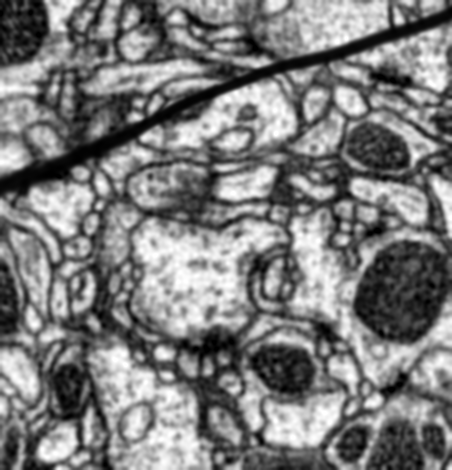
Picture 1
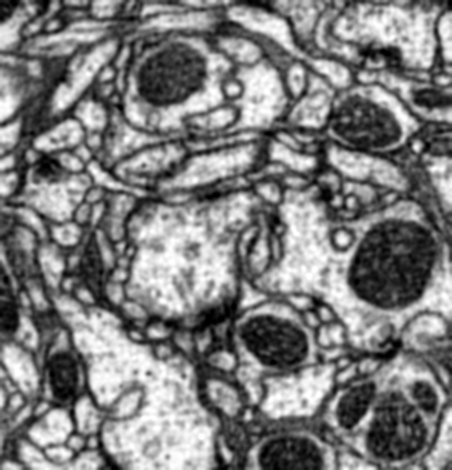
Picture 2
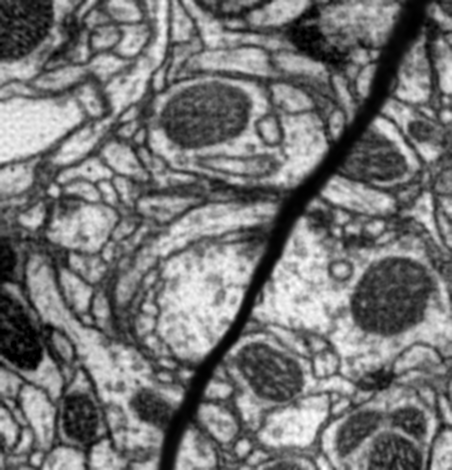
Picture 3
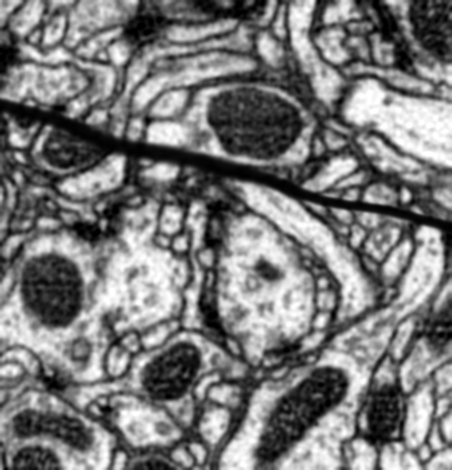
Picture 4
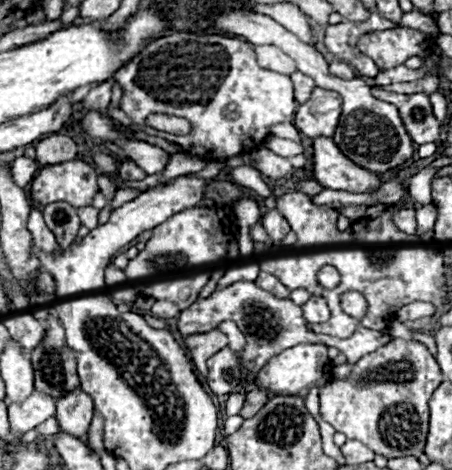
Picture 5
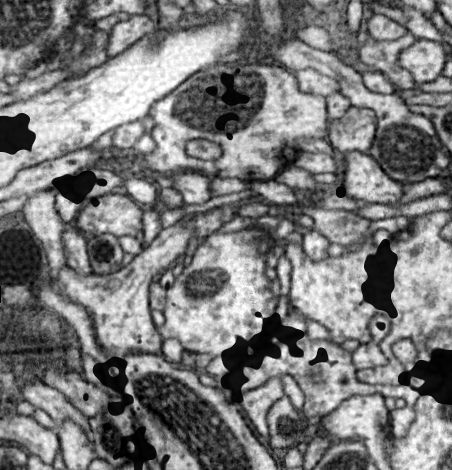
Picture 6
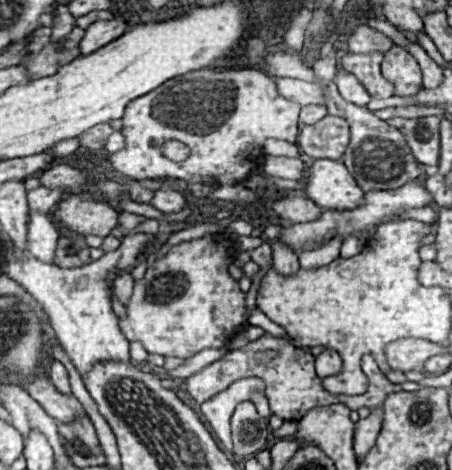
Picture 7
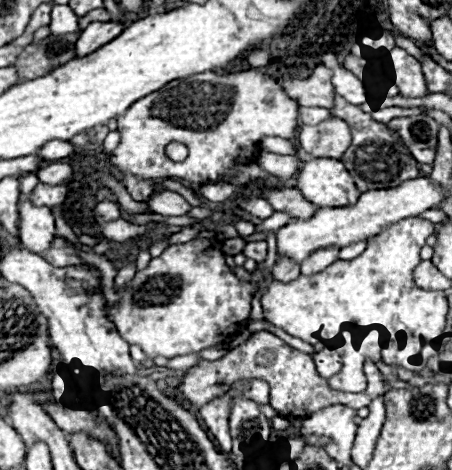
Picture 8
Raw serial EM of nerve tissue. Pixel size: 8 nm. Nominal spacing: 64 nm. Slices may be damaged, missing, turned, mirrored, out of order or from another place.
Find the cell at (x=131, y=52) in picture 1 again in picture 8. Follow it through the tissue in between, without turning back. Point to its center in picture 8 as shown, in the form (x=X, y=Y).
(x=98, y=34)

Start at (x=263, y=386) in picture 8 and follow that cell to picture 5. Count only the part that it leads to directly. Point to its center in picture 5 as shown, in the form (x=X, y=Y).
(x=203, y=347)

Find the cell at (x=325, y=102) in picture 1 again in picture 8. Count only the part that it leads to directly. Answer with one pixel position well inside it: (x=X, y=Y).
(x=313, y=115)

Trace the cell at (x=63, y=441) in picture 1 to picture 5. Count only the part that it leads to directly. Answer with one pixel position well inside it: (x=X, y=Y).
(x=40, y=407)

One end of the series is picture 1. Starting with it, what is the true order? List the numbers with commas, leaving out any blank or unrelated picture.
1, 2, 3, 4, 5, 6, 7, 8

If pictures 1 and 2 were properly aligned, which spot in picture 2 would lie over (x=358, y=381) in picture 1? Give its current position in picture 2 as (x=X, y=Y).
(x=350, y=348)

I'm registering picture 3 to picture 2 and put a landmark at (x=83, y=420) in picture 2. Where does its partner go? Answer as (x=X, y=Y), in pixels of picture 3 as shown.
(x=103, y=457)

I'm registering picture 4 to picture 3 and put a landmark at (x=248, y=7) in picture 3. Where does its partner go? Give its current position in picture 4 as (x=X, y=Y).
(x=214, y=10)

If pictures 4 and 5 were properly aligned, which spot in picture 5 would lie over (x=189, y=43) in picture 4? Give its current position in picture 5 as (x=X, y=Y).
(x=250, y=0)

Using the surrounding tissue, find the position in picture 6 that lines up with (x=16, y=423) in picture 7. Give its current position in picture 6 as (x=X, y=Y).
(x=54, y=427)

